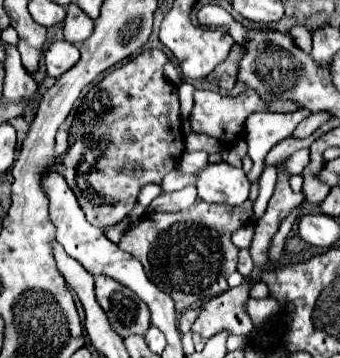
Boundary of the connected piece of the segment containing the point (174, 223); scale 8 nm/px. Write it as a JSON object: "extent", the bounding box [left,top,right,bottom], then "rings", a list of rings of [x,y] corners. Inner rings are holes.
{"extent":[120,199,252,313],"rings":[[[196,199],[186,211],[148,213],[122,237],[120,247],[144,265],[148,279],[168,293],[176,303],[176,311],[182,313],[228,289],[226,279],[236,271],[238,263],[238,247],[230,241],[230,235],[250,219],[252,201],[246,201],[240,207],[226,207]]]}

